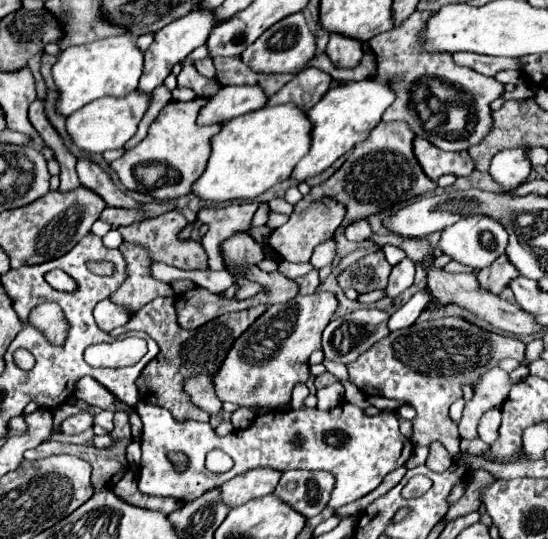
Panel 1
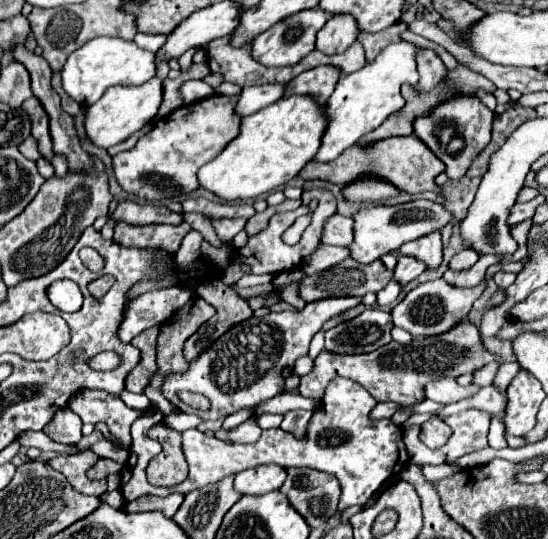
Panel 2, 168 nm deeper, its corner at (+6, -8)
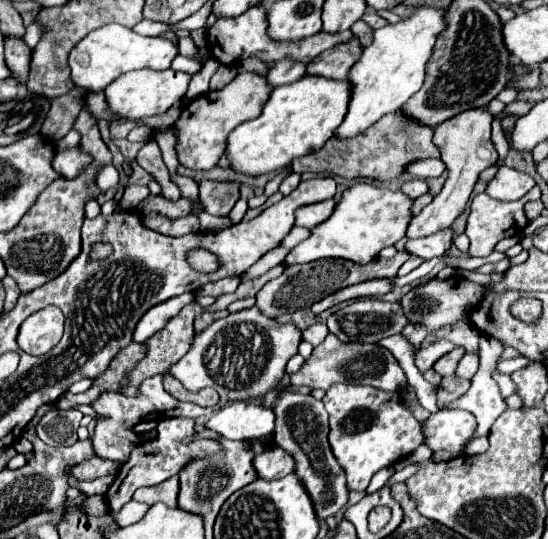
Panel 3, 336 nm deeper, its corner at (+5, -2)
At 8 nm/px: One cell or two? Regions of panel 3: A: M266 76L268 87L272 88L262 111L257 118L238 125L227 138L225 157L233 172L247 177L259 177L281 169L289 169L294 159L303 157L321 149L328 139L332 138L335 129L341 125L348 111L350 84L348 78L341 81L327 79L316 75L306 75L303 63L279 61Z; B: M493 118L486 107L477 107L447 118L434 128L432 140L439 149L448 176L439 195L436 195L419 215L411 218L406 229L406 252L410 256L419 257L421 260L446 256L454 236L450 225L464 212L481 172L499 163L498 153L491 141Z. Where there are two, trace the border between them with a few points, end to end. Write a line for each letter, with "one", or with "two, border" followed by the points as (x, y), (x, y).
A: two, border (305, 73), (293, 82), (272, 88)
B: two, border (448, 228), (439, 229), (427, 236), (408, 239)

